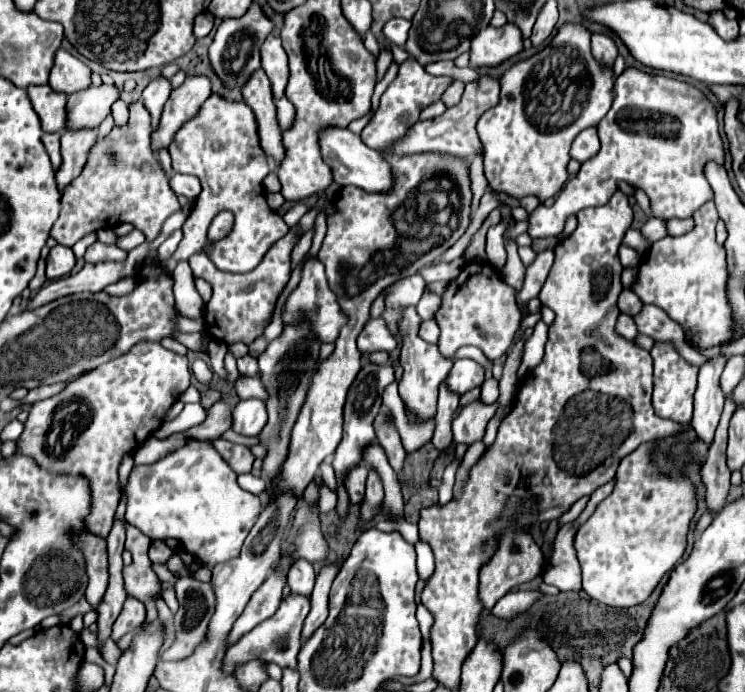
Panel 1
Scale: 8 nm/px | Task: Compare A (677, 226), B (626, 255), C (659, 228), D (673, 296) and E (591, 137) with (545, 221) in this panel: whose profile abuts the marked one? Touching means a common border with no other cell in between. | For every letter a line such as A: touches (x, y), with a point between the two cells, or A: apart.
A: touches (679, 218)
B: apart
C: touches (660, 217)
D: touches (701, 205)
E: touches (598, 148)

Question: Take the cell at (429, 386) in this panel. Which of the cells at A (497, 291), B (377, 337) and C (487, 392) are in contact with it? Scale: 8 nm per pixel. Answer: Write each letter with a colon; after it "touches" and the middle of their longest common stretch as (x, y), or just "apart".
A: touches (442, 354)
B: touches (397, 339)
C: apart

